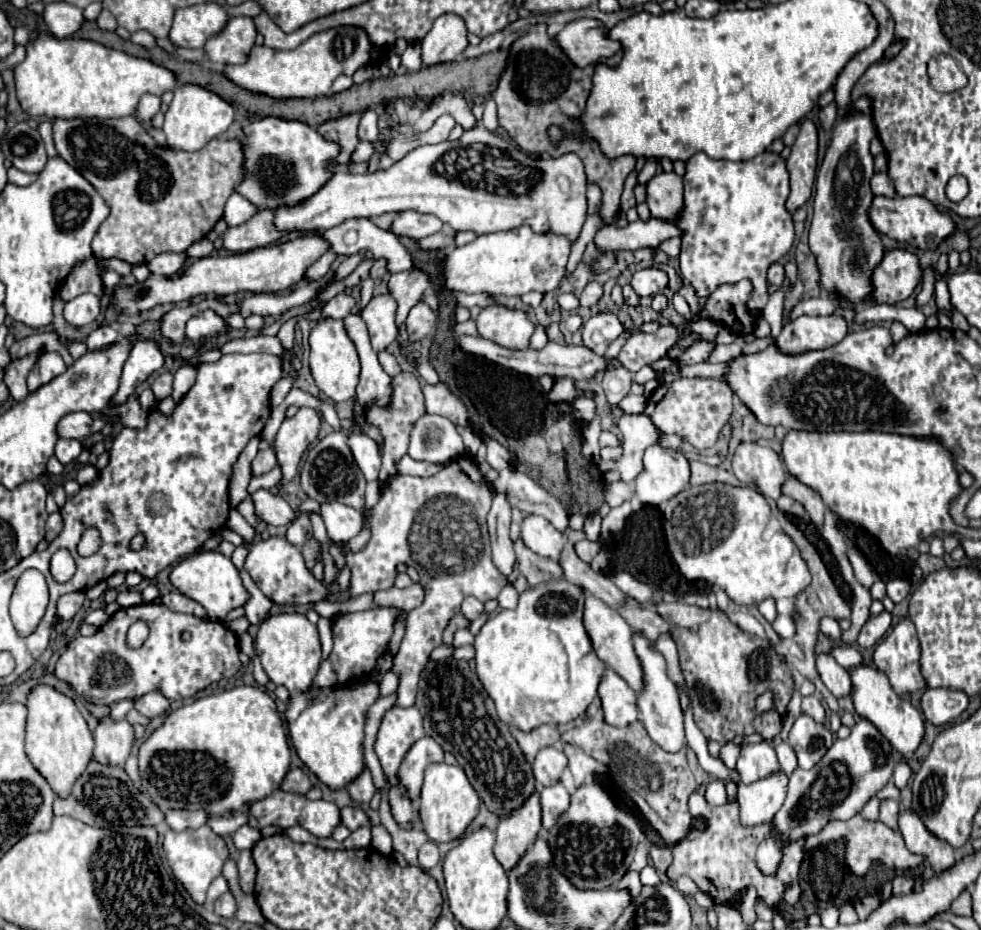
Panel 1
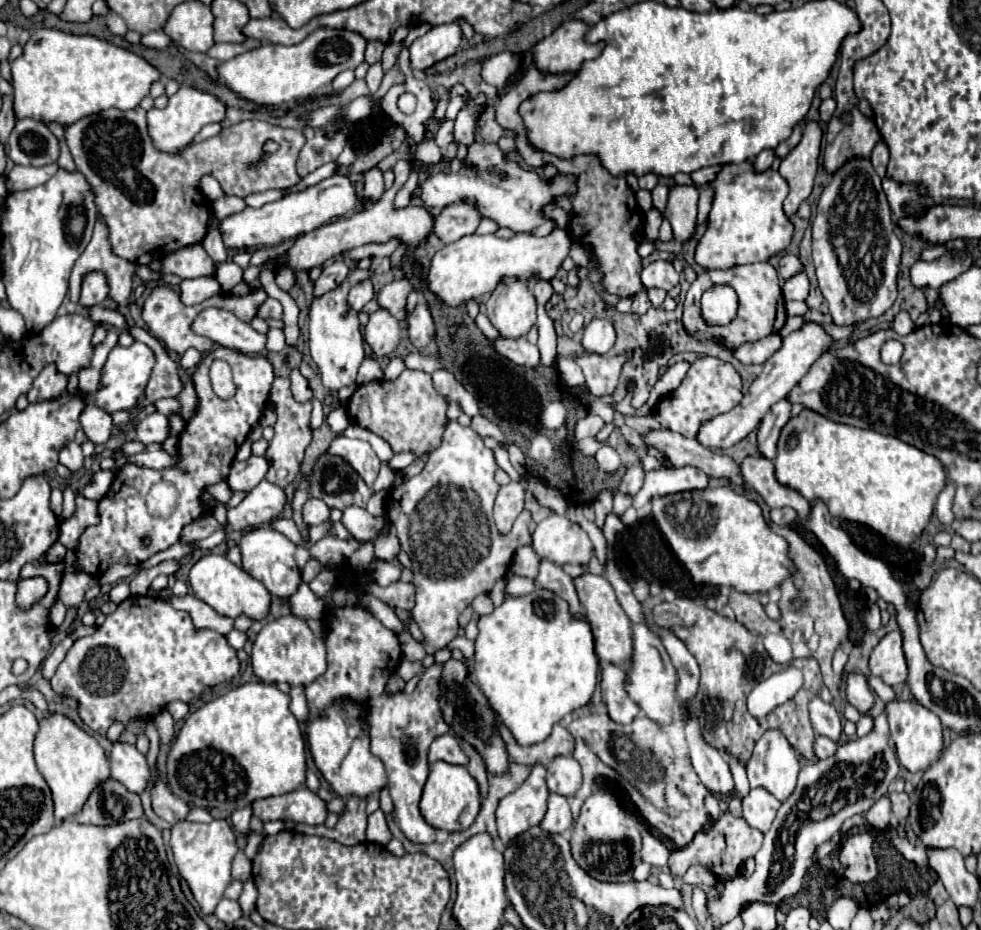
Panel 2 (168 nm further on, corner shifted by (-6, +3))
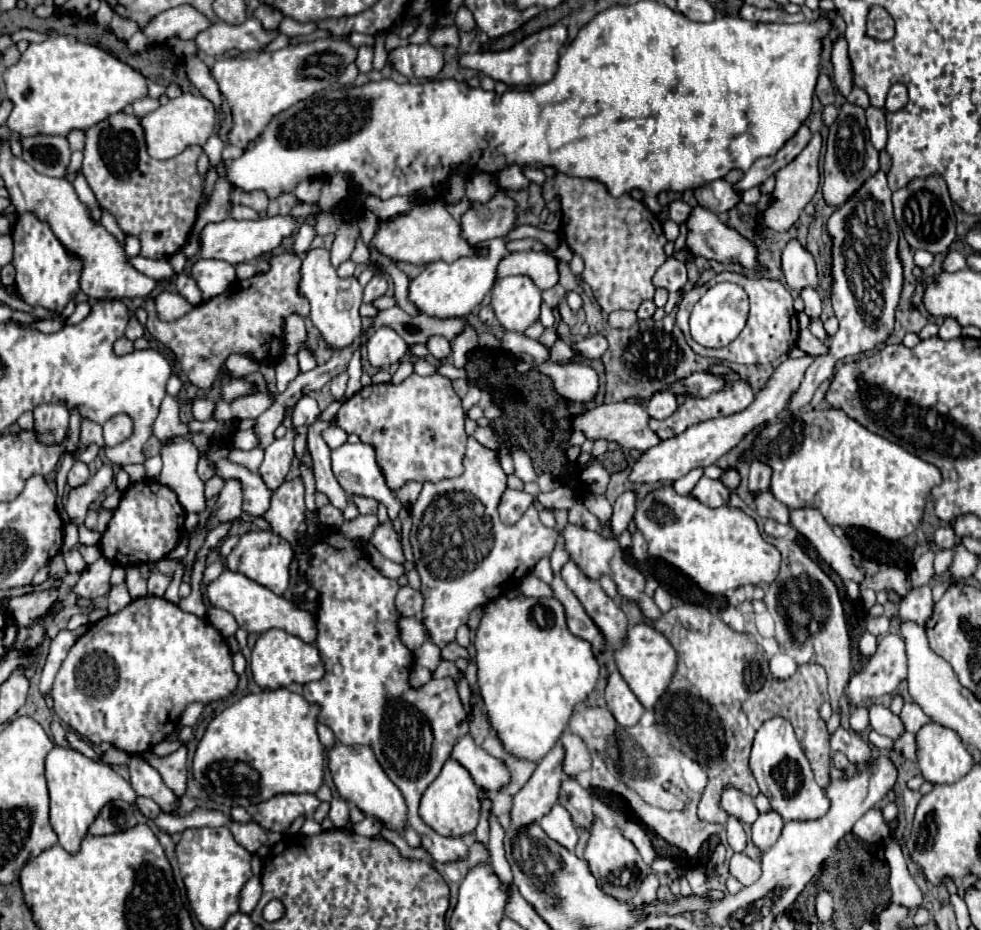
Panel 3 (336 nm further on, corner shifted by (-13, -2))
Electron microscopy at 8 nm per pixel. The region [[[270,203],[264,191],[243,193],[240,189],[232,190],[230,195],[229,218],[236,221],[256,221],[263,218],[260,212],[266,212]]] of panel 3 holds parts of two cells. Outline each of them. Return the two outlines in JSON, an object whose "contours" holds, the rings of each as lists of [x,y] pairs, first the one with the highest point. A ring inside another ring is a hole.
{"contours":[[[[240,189],[232,190],[230,202],[246,205],[257,212],[266,212],[270,199],[264,191],[256,191],[254,193],[243,193]]],[[[230,202],[229,218],[236,219],[236,221],[256,221],[263,218],[263,216],[260,212],[257,212],[250,207],[246,207],[246,205]]]]}

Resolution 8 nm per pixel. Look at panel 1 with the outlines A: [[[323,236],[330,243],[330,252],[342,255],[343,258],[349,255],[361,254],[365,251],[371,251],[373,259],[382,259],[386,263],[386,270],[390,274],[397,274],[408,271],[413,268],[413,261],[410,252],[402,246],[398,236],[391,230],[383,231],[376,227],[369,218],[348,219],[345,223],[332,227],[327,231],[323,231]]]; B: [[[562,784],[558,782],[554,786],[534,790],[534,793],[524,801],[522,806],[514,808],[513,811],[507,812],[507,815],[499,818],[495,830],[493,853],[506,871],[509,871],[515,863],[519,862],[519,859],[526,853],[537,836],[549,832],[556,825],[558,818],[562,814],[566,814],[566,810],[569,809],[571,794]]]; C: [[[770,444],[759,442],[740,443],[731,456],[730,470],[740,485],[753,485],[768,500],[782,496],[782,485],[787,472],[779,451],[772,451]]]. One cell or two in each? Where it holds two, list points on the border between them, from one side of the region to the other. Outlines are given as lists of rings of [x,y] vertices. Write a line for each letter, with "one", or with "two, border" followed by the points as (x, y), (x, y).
A: one
B: two, border (538, 789), (541, 827), (544, 832)
C: one

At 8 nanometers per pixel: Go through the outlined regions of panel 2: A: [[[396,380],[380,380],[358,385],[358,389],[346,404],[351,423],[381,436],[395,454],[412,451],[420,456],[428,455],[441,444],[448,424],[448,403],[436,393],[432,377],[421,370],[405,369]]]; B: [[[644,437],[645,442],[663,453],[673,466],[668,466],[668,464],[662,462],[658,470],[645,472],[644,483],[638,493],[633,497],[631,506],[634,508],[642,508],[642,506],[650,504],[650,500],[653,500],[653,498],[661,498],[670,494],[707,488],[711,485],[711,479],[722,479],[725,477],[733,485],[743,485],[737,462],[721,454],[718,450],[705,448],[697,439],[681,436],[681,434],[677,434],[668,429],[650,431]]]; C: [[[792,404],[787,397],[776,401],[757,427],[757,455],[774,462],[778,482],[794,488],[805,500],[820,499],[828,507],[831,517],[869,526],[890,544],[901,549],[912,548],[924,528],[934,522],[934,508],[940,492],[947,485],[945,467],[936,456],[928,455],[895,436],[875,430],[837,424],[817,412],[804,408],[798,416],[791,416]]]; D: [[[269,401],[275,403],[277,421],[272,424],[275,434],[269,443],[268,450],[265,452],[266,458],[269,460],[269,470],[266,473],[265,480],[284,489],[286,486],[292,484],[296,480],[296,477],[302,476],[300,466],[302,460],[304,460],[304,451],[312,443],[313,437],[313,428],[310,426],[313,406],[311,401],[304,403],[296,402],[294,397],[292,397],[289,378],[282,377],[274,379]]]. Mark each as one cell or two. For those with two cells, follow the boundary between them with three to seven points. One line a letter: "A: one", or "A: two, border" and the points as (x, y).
A: one
B: two, border (673, 466), (691, 465), (698, 467), (710, 479)
C: two, border (792, 417), (779, 432), (773, 460)
D: one

